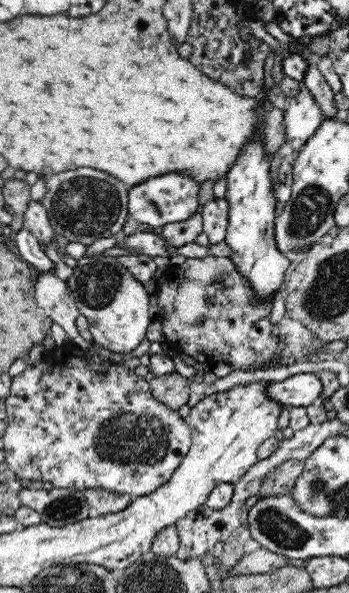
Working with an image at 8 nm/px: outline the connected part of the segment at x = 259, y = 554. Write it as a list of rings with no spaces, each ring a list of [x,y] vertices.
[[[258,548],[251,553],[246,553],[246,555],[238,561],[238,564],[234,565],[232,570],[229,570],[226,574],[228,577],[274,572],[275,570],[288,566],[288,560],[289,558],[287,557],[265,550],[264,548]]]

